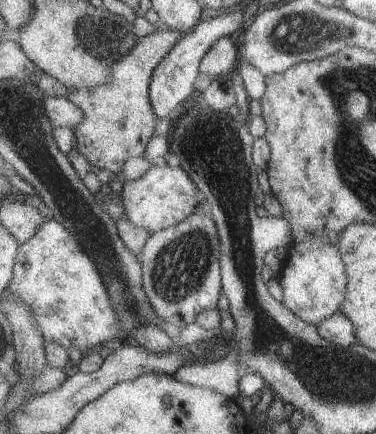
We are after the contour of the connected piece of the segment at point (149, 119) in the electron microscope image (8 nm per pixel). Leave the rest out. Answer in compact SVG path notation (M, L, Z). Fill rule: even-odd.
M157 28L152 34L141 38L138 44L125 54L117 63L110 67L108 81L103 85L83 89L69 89L69 98L84 113L84 122L78 125L75 132L78 136L77 149L81 155L94 166L108 171L110 175L126 166L127 160L135 156L142 156L155 134L155 126L161 119L152 106L150 98L150 83L155 68L164 60L175 44L187 33L181 33L171 28Z

